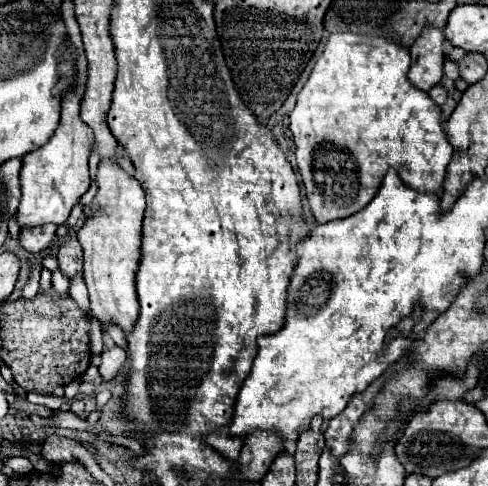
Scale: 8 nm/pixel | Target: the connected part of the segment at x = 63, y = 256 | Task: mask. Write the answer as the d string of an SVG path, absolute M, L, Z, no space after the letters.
M70 238L68 242L64 242L60 246L58 252L58 268L62 270L64 276L68 276L68 280L76 278L78 274L82 274L82 246L76 238Z

